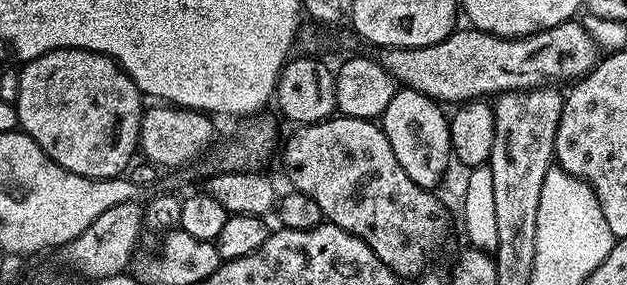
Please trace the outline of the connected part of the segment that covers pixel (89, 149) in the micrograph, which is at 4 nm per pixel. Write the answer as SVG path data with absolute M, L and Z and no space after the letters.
M57 49L25 62L21 66L18 78L20 79L20 95L16 104L21 132L27 133L56 164L76 175L84 175L85 177L121 177L131 168L132 160L130 161L130 156L136 153L138 149L138 128L144 112L144 104L142 105L144 95L136 87L134 80L118 66L118 62L87 49Z

